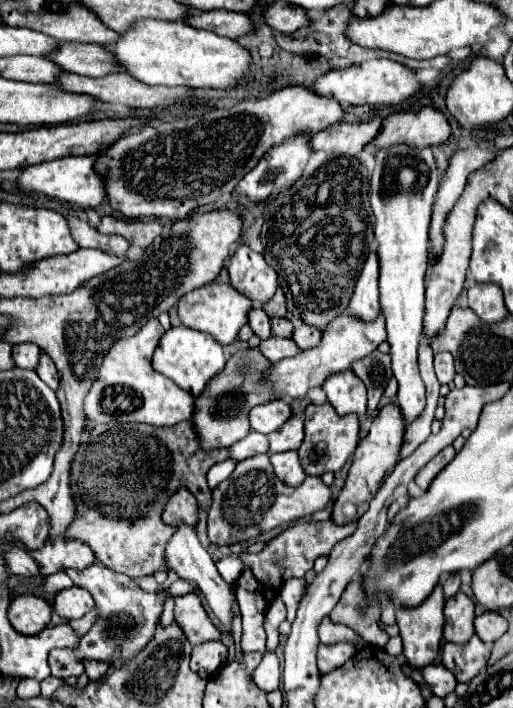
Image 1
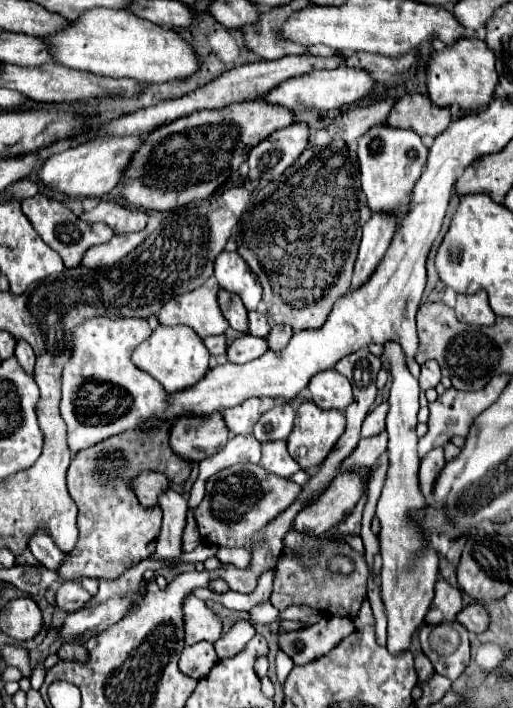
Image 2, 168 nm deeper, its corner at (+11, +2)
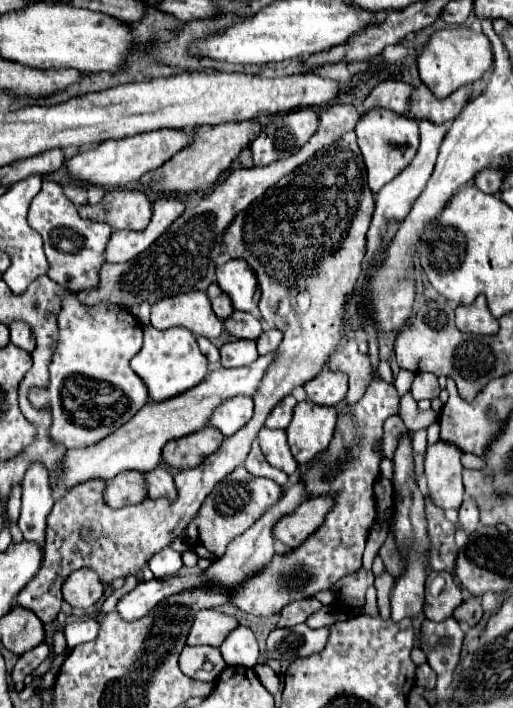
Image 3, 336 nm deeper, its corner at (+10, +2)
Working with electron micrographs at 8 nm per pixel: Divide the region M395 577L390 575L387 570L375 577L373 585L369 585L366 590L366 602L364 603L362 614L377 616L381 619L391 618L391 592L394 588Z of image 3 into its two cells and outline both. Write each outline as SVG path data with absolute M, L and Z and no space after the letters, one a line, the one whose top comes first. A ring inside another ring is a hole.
M387 570L375 577L373 583L377 589L377 609L380 614L381 619L387 620L391 618L391 592L394 588L395 577L390 575Z
M369 585L366 590L366 602L364 603L362 614L370 616L377 616L379 614L377 609L377 589L375 585Z

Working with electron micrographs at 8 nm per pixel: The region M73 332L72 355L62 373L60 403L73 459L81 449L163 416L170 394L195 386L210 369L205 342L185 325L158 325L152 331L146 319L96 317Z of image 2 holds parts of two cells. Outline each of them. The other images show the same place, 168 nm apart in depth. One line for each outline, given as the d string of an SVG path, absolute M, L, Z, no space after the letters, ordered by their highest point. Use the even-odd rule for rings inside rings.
M96 317L78 325L73 332L72 355L62 373L60 411L74 459L81 449L163 416L169 407L170 394L132 360L135 348L151 336L146 319Z
M158 325L151 336L142 341L132 354L133 363L157 379L169 394L189 389L203 379L210 369L209 357L210 353L203 339L196 335L191 327L185 325Z

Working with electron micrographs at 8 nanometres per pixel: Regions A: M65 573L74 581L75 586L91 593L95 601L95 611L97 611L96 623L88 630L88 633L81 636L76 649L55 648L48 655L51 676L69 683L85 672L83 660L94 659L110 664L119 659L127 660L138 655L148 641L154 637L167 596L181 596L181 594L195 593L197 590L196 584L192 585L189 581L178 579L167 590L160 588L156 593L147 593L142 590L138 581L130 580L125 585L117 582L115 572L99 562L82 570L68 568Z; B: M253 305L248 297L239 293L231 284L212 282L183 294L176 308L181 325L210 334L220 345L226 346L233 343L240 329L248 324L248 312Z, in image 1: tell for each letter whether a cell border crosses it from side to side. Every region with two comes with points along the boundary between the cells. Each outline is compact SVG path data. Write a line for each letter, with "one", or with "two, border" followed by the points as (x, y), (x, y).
A: one
B: one

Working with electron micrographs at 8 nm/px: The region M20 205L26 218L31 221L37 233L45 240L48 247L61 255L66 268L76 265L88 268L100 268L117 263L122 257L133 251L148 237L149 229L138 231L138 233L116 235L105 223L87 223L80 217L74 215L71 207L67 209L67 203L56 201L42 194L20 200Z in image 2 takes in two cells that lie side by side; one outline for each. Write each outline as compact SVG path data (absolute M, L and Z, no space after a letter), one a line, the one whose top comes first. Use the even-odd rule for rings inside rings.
M35 194L31 197L20 200L20 205L26 218L31 221L37 233L45 240L48 247L57 251L61 255L63 264L66 268L72 268L79 265L85 251L94 245L102 245L111 241L116 233L112 231L105 223L87 223L80 217L74 215L71 207L67 209L67 203L56 201L42 194Z
M149 229L138 233L116 235L111 241L102 245L94 245L82 256L80 267L100 268L117 263L122 257L133 251L148 237Z

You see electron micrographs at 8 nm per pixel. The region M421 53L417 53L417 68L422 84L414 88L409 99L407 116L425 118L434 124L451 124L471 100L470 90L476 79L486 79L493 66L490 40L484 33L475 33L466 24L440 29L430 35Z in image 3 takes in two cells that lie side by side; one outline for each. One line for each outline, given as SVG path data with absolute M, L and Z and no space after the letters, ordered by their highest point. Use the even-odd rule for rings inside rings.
M466 24L440 29L430 35L421 53L417 53L417 68L421 82L429 87L436 98L448 97L458 88L474 86L476 79L486 79L493 66L490 40L484 33L475 33Z
M422 83L418 88L414 88L410 96L407 116L429 119L434 124L451 124L451 121L460 115L462 108L471 100L473 96L473 93L470 94L471 89L470 86L463 86L448 97L440 99Z

